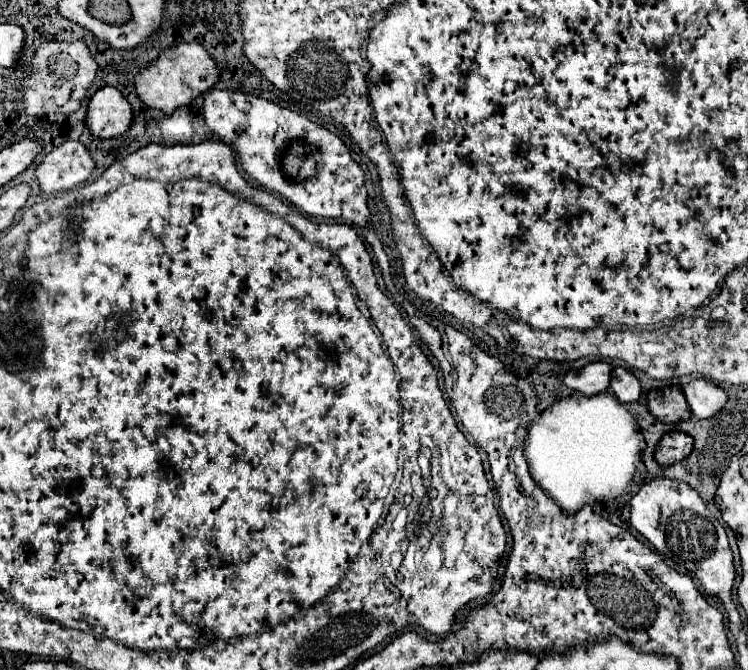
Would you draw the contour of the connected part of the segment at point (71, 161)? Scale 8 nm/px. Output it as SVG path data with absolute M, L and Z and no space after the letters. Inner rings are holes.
M66 141L54 147L40 165L34 169L38 189L46 195L68 191L90 179L94 169L94 159L88 155L86 147L78 141Z

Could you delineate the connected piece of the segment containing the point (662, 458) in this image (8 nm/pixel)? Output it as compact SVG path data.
M672 431L672 433L666 433L658 445L656 445L656 451L654 451L654 459L662 465L662 467L668 467L672 463L678 463L682 459L686 459L692 451L692 443L694 439L688 435L688 433L682 433L682 431Z

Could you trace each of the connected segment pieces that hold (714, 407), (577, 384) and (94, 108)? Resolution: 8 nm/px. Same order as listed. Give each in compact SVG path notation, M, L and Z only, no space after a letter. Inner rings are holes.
M706 379L690 381L682 391L684 391L684 397L690 405L692 415L700 417L700 419L716 415L728 401L726 391Z
M606 361L588 363L578 373L568 373L564 377L564 385L574 391L580 391L584 395L598 395L598 393L606 391L610 385L610 371L612 369Z
M102 87L90 97L84 123L94 137L120 137L132 123L132 109L118 89Z

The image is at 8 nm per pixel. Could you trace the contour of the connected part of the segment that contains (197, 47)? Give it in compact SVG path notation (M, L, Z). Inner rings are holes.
M178 43L174 47L168 47L158 55L156 61L152 61L148 67L140 69L134 77L134 87L138 99L150 107L160 109L166 115L172 115L174 109L188 105L194 101L200 93L208 91L218 81L220 69L216 61L206 53L206 49L200 43Z

